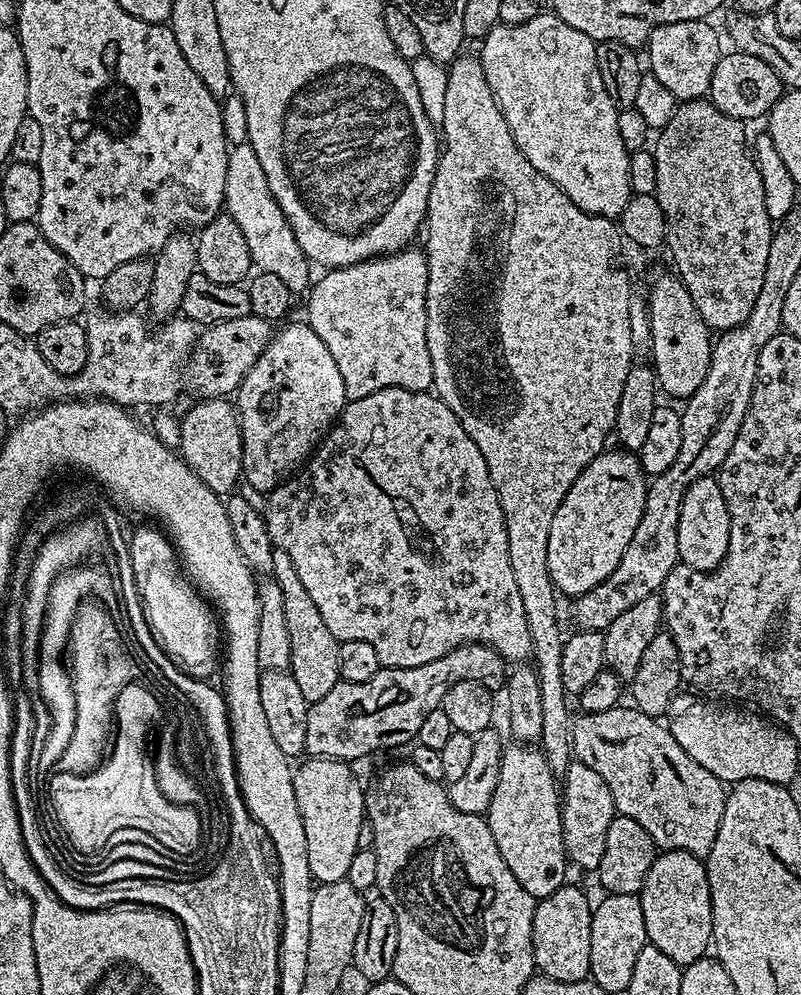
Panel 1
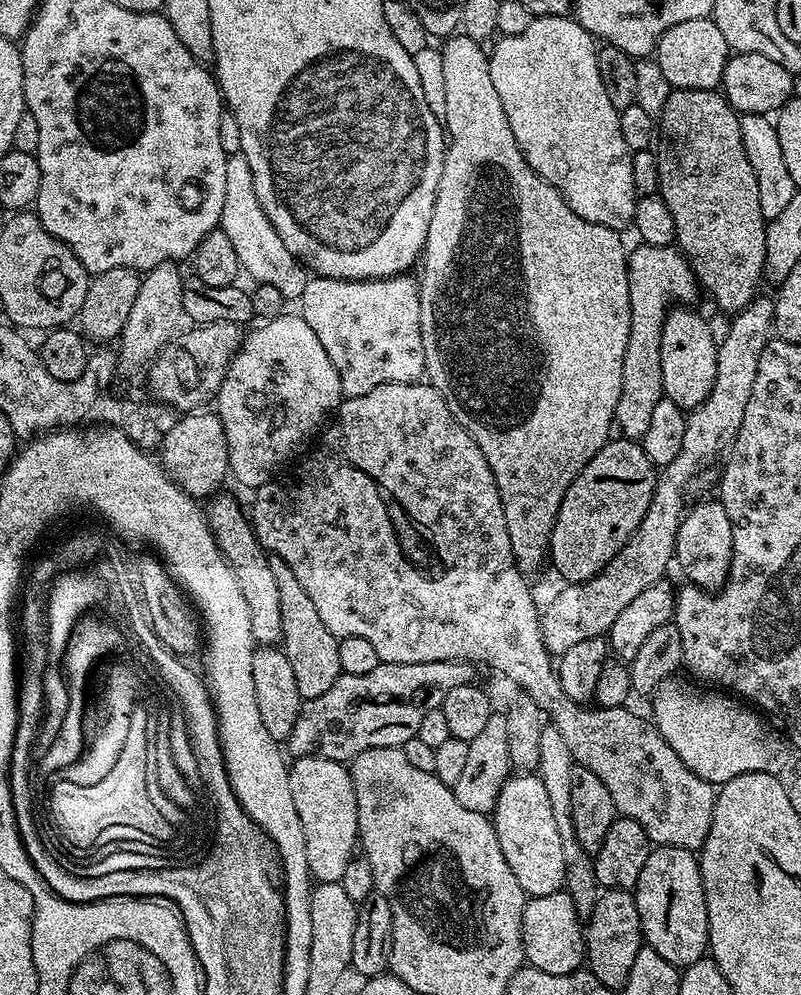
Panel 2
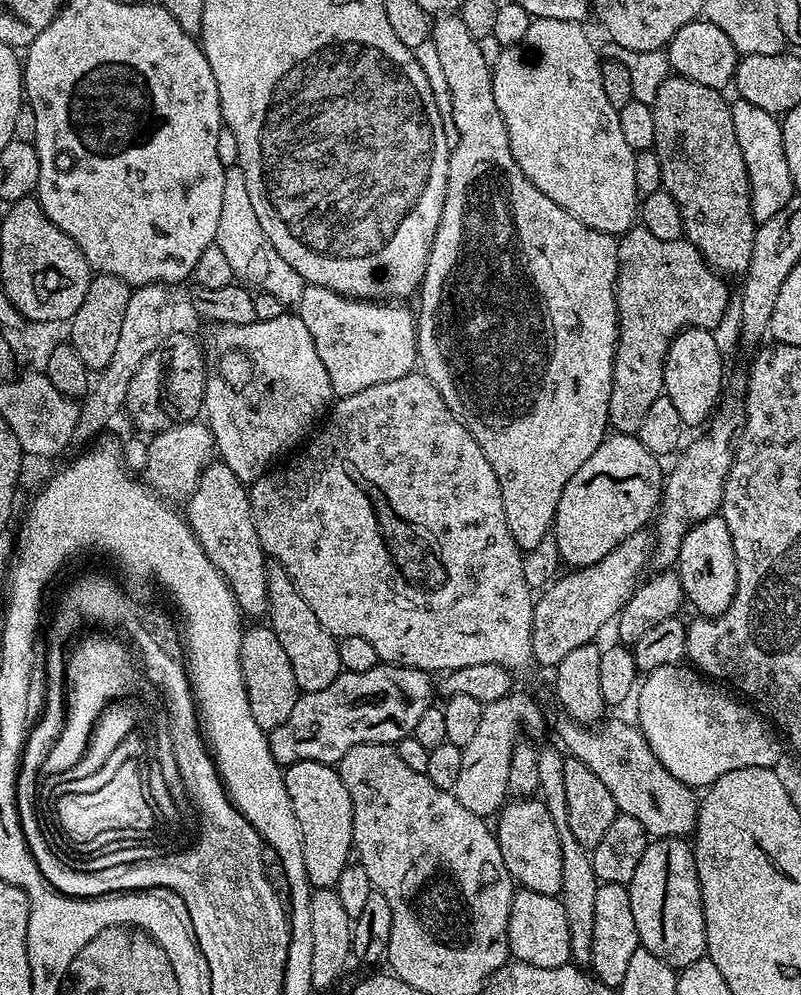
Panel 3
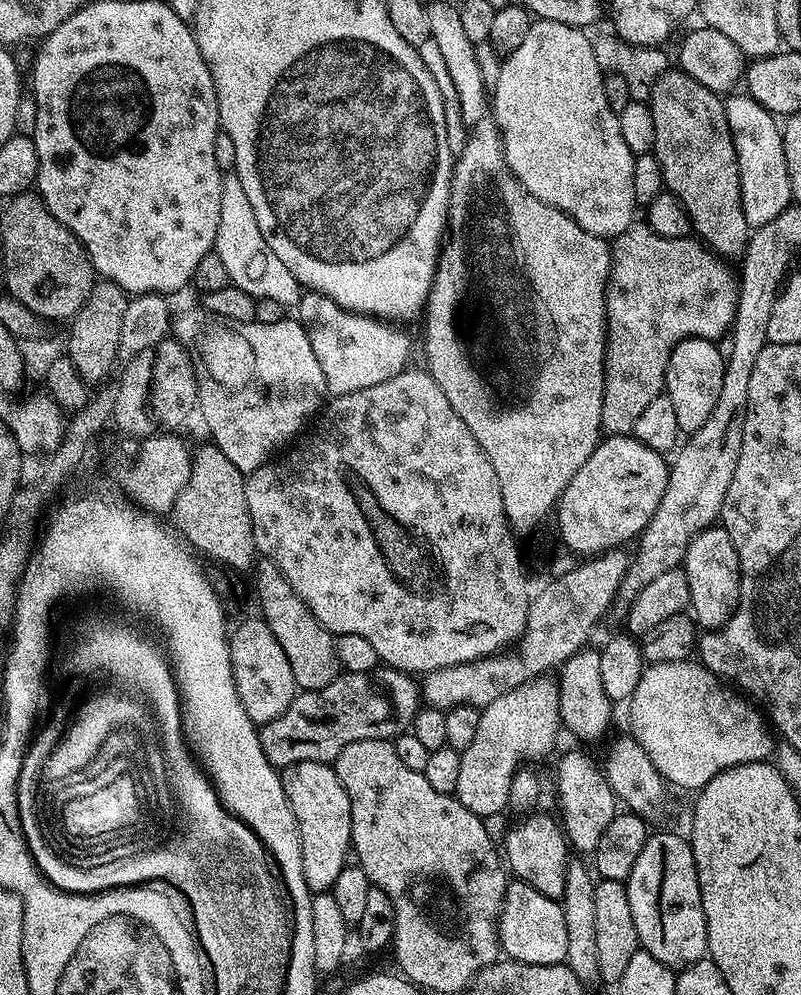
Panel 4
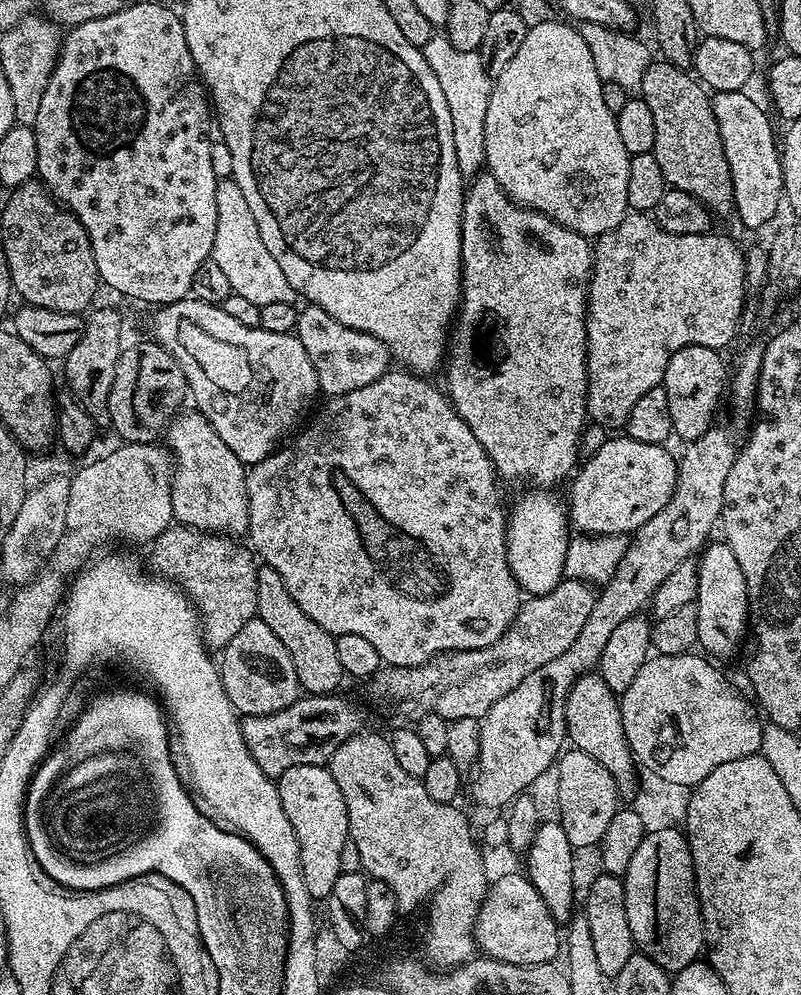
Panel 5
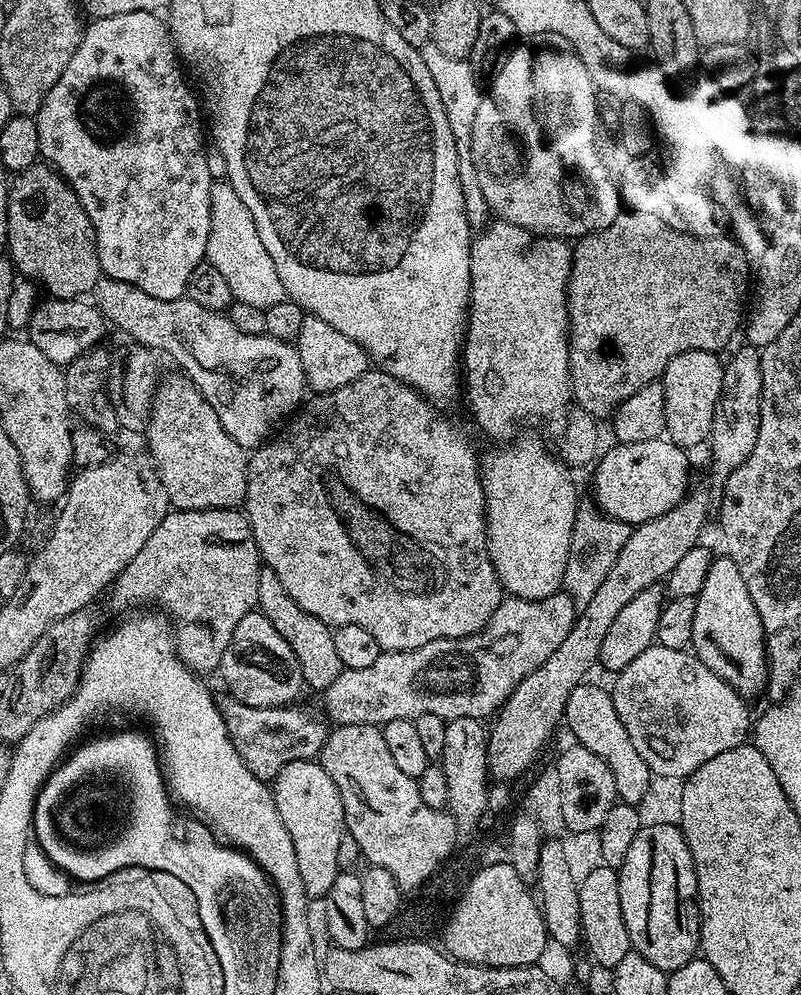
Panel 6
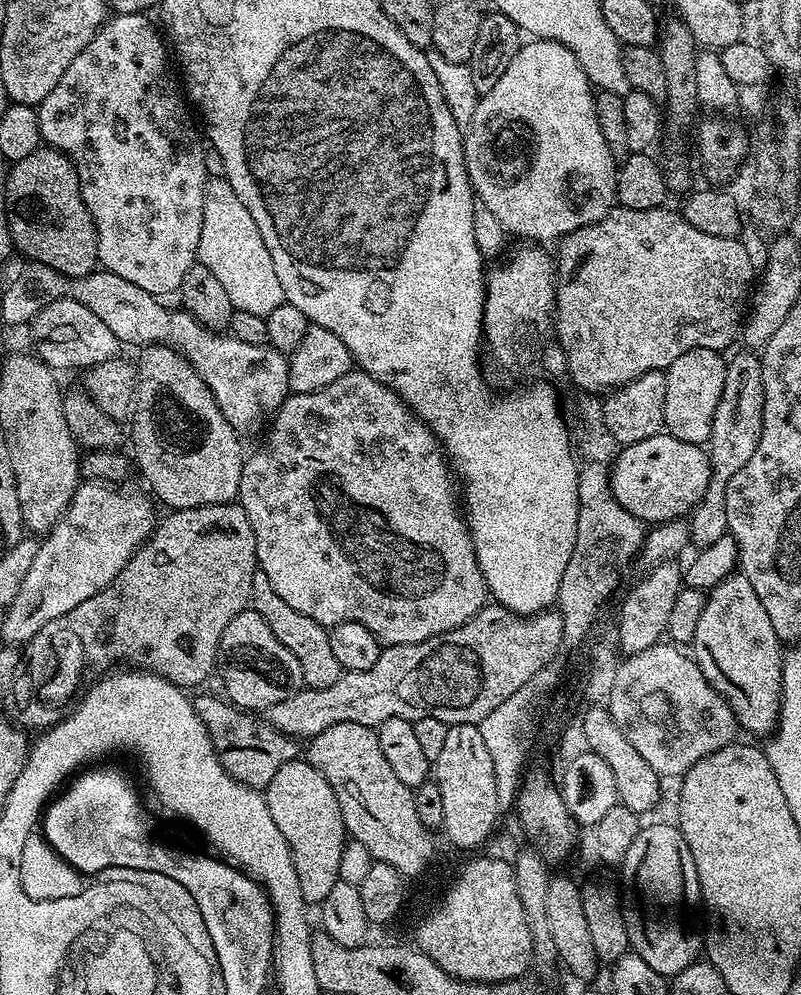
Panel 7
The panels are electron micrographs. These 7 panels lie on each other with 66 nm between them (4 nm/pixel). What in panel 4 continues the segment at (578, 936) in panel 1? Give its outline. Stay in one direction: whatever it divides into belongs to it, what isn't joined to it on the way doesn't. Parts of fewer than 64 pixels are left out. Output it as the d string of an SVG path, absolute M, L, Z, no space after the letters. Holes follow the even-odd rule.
M513 879L504 889L504 903L498 917L500 951L507 959L534 966L563 964L567 958L566 925L560 900L538 894L534 886Z

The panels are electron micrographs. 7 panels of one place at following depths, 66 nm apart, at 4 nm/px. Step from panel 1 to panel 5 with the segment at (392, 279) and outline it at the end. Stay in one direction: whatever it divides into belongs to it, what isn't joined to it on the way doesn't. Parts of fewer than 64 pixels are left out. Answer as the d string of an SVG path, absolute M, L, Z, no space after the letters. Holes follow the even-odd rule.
M316 304L299 309L294 334L310 357L310 366L314 366L314 374L318 374L318 386L325 397L341 396L350 390L358 390L358 386L367 386L389 371L388 347L381 340L350 326L342 326L338 318L330 318L330 314Z

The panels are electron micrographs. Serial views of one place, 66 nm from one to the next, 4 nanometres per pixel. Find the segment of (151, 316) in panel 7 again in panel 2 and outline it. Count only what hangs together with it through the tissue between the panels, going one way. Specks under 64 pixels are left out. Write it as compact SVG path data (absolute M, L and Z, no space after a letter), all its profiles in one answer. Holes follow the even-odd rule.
M285 314L273 320L263 321L259 326L261 328L257 332L247 333L238 353L240 376L225 376L214 397L214 411L220 417L226 434L228 471L231 479L236 479L242 487L249 490L258 489L273 479L275 472L272 471L282 467L312 435L315 437L342 403L338 370L334 370L330 354L322 350L318 334L314 334L314 330L306 326L300 315Z

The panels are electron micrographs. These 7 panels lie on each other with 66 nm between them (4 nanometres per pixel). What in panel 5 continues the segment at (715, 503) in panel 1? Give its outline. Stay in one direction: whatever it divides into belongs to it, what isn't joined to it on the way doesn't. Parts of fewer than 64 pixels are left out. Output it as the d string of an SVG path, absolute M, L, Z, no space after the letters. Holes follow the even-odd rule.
M726 542L709 543L698 556L698 594L694 601L698 610L698 644L709 657L728 660L740 648L740 639L749 631L748 587L734 558L734 550Z

